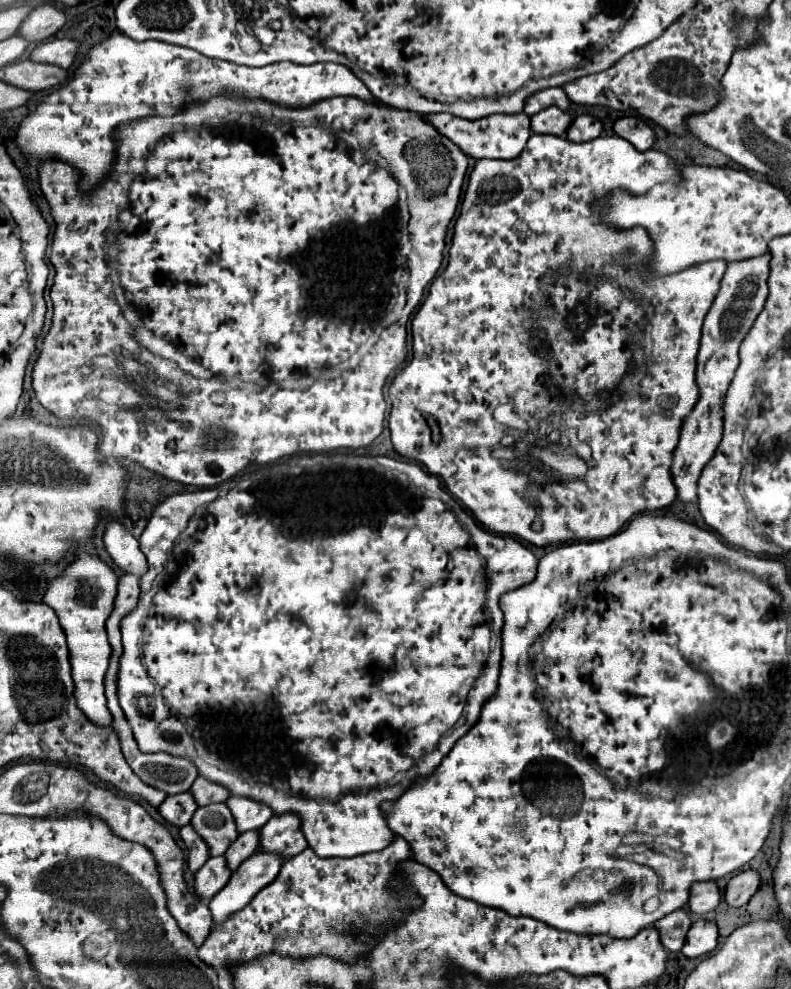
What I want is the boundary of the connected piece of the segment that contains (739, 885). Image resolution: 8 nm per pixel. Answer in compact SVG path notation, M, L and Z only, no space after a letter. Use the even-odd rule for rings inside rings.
M747 870L729 880L729 884L725 886L723 898L731 908L739 908L749 902L749 898L757 892L757 888L759 888L759 874L753 870Z

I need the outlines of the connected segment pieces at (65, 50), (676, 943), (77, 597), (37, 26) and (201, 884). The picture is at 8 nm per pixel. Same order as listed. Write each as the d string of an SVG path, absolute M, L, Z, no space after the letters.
M49 40L39 44L31 54L29 60L33 62L41 62L41 64L53 64L53 66L61 66L61 68L69 68L73 64L75 58L75 50L77 50L77 42L73 40Z
M675 910L653 924L661 936L661 944L669 952L679 952L685 944L685 936L691 928L691 918L685 910Z
M77 552L77 558L65 568L57 578L47 580L43 602L55 610L61 628L67 636L69 658L75 680L75 700L77 708L97 726L111 726L109 710L105 708L105 668L109 666L111 646L105 634L105 620L113 610L113 600L117 596L117 576L99 556Z
M41 4L25 16L17 30L17 36L25 38L27 42L43 42L51 38L63 24L65 24L63 12L59 12L55 6Z
M209 858L195 874L195 894L203 902L209 902L229 882L229 878L231 874L229 868L225 868L225 858Z

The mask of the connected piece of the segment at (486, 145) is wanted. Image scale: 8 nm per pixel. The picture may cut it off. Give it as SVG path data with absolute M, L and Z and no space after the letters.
M423 114L423 118L437 128L437 132L441 132L445 138L449 138L453 144L457 144L465 156L471 158L499 158L499 160L511 160L517 158L529 136L531 136L531 126L529 126L529 116L521 114L493 114L493 116L485 116L479 120L465 120L465 118L457 118L453 114Z

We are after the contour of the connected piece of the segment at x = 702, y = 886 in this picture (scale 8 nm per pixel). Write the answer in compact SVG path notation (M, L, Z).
M695 882L689 890L687 908L693 914L707 914L717 908L719 900L721 900L721 894L715 882Z

